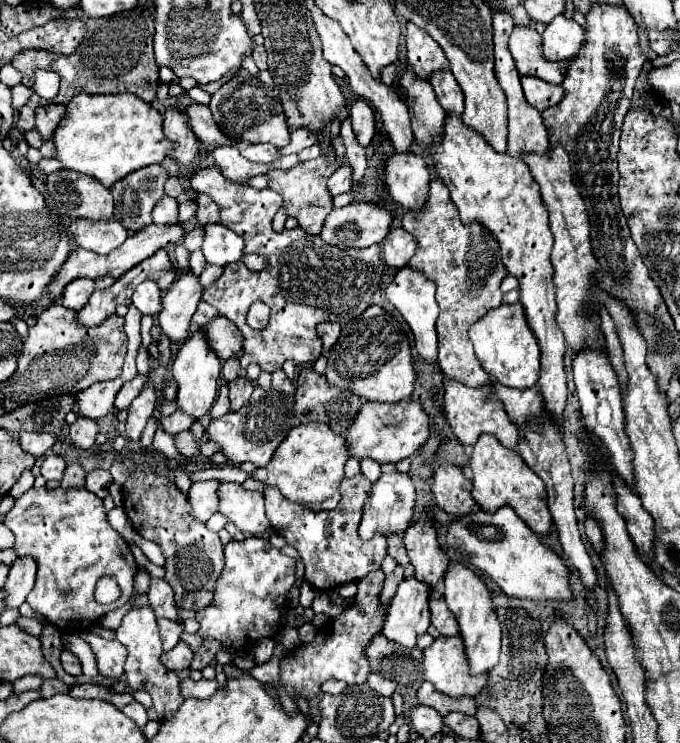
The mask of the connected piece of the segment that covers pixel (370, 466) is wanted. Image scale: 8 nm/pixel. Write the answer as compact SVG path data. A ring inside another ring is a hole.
M360 461L362 463L362 473L374 483L374 481L378 481L378 477L380 477L380 465L376 463L376 461Z

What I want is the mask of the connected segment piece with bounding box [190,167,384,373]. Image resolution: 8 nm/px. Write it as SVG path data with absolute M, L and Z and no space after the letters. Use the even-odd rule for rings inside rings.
M216 167L194 173L190 187L212 197L218 207L230 207L222 211L222 225L244 237L244 253L268 255L268 267L256 273L250 271L242 260L226 265L222 275L202 295L202 300L220 311L220 315L234 321L242 331L242 369L250 363L258 363L264 371L274 373L286 359L292 359L296 365L314 363L322 353L322 339L316 333L316 325L324 321L346 325L370 307L372 295L378 291L384 275L380 245L366 249L338 249L326 245L320 235L310 235L300 227L276 233L272 229L272 217L282 207L282 197L272 189L260 191L250 185L228 183ZM254 301L262 301L272 309L272 321L286 319L286 323L268 323L268 327L260 331L250 329L246 313Z

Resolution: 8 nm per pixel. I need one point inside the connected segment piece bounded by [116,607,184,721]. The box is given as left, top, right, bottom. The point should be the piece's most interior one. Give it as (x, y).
(138, 633)

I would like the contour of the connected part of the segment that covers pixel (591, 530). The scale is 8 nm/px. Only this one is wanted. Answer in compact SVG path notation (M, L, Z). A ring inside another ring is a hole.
M588 517L584 525L586 537L588 537L588 541L592 543L592 547L594 547L596 551L602 551L602 547L604 547L604 533L602 533L602 527L600 527L592 517Z

